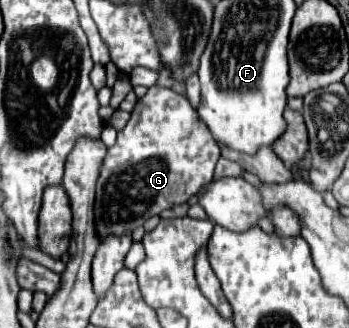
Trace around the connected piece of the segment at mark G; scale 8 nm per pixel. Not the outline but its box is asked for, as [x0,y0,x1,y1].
[94,85,220,239]

